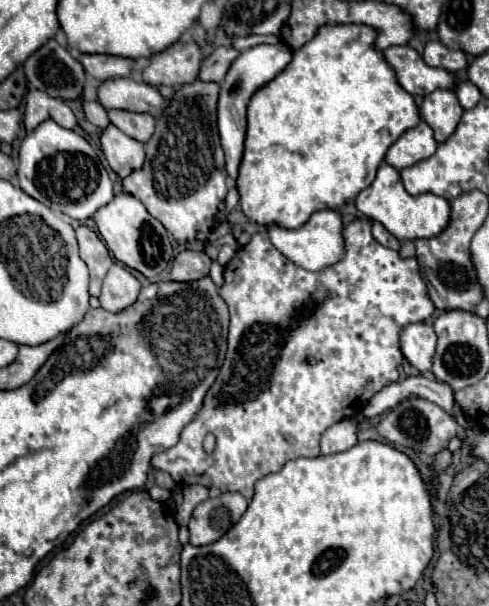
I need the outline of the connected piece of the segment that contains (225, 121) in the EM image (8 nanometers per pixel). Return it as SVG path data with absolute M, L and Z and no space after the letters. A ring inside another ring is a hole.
M258 44L258 46L252 46L244 52L240 52L240 56L232 62L232 66L224 78L224 86L220 88L220 98L218 98L218 130L220 130L220 138L222 138L222 148L226 154L226 172L232 180L236 180L238 164L240 164L242 150L244 150L248 100L260 86L264 86L280 70L284 70L288 66L290 58L292 58L292 52L284 44L276 44L276 46Z

